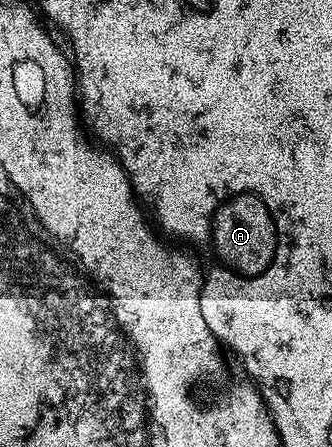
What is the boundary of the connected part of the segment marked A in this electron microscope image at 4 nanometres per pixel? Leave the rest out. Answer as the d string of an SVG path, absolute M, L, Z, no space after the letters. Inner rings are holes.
M238 194L223 202L212 219L211 244L222 264L235 274L254 278L274 262L278 233L270 210L254 194Z

